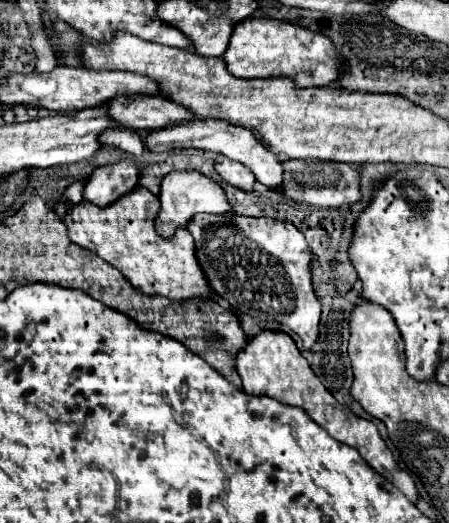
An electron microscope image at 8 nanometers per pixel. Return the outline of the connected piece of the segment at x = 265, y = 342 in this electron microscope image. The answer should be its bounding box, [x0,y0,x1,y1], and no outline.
[235,330,417,502]

